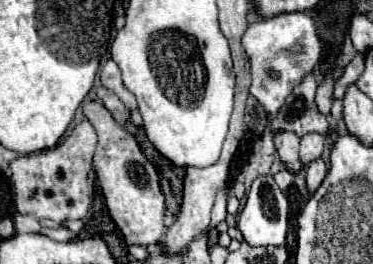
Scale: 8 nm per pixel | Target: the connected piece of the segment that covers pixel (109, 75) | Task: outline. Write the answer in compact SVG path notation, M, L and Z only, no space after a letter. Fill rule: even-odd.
M107 60L105 66L103 66L103 70L101 70L101 84L103 84L105 88L109 88L111 92L115 92L115 94L121 98L121 102L123 102L129 110L137 110L137 100L135 100L135 96L125 88L125 84L123 84L123 80L121 80L121 70L117 68L117 64L115 64L113 60Z

